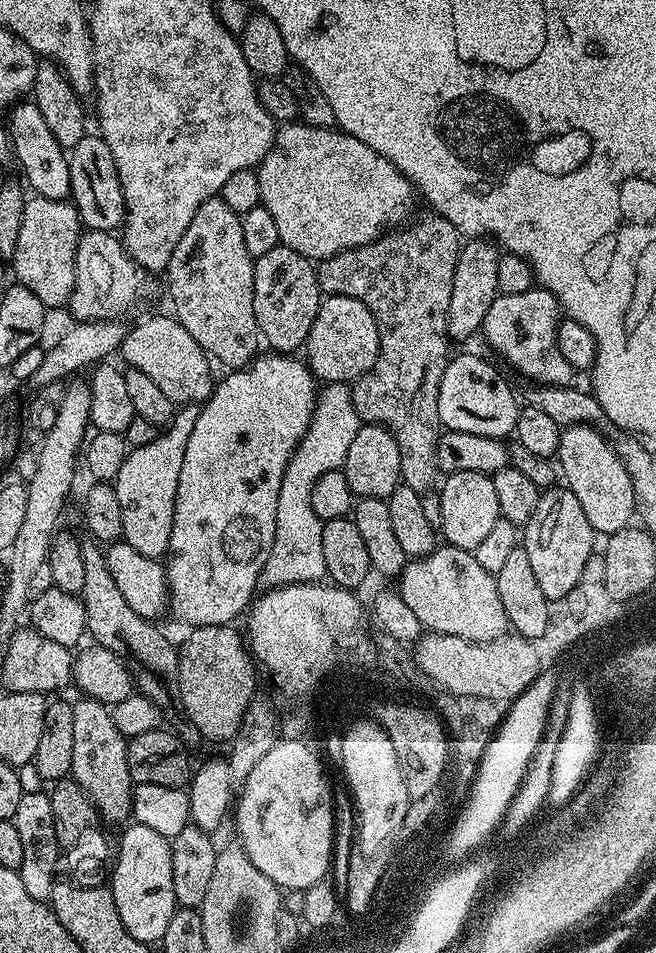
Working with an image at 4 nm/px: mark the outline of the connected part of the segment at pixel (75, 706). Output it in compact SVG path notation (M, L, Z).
M80 698L80 701L72 704L72 709L74 710L74 762L70 773L71 779L90 798L90 802L100 813L101 821L109 825L110 823L123 825L132 815L134 787L128 769L128 740L114 726L114 718L109 705L102 703L101 700Z

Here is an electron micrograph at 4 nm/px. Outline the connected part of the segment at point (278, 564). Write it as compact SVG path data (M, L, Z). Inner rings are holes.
M324 384L316 398L316 408L304 437L296 443L296 448L288 459L282 474L282 486L278 490L278 514L274 526L274 546L270 546L270 558L262 566L259 587L264 590L320 582L328 575L326 557L322 554L322 530L324 521L314 514L310 506L310 490L322 474L343 469L350 442L358 434L361 418L354 410L352 389L348 384Z

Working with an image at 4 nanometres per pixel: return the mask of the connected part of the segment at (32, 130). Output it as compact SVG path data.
M21 102L7 113L6 119L8 136L12 140L12 155L15 163L20 163L23 183L42 198L68 200L72 195L68 152L60 145L58 138L54 138L50 126L46 126L42 110L38 110L35 102Z

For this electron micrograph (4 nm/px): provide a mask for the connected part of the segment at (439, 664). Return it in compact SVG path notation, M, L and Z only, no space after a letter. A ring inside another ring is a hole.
M428 630L415 641L414 653L418 666L433 685L441 684L457 692L470 692L501 702L518 699L542 668L533 659L527 639L515 634L505 634L496 640L479 644L461 636Z

